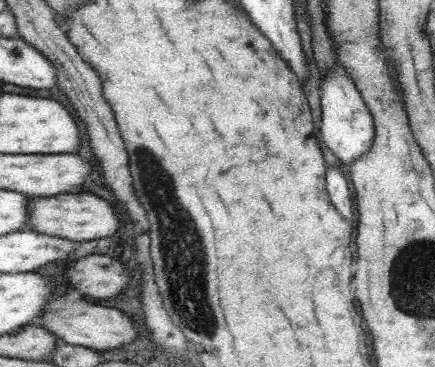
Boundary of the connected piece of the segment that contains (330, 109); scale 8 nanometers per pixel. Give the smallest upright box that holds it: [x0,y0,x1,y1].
[318,63,376,165]

